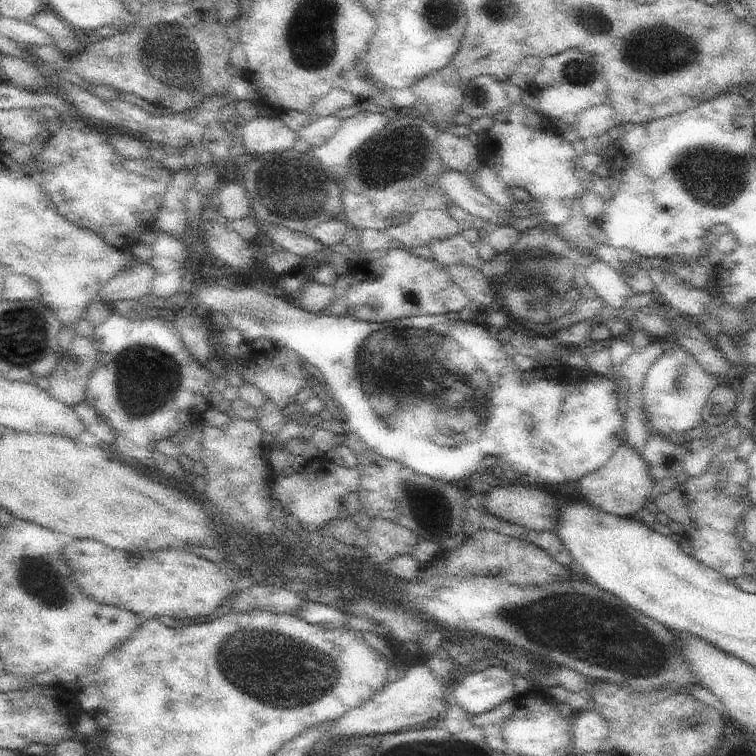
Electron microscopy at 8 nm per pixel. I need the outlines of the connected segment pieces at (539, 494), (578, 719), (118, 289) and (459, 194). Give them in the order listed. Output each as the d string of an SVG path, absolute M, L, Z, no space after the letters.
M517 480L504 486L496 486L493 491L486 494L484 508L486 508L486 512L490 512L496 518L501 518L540 532L554 528L559 508L558 502L559 498L550 496L546 490L530 486L524 480Z
M592 705L588 710L575 714L572 727L573 748L578 754L600 751L610 734L608 720L600 716Z
M138 262L136 266L109 280L100 290L97 299L111 306L118 300L144 298L152 292L154 274L154 267L150 263Z
M450 169L440 174L440 178L436 178L436 186L444 190L452 201L468 214L482 218L489 227L510 226L512 218L516 218L512 210L504 210L500 204L490 200L482 189L470 180L467 173Z

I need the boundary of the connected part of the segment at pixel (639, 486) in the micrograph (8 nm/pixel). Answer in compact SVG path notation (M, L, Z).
M622 443L616 454L602 468L580 478L580 492L585 500L604 512L624 518L637 518L638 511L642 510L644 504L648 502L654 486L648 464L641 453L628 443Z

